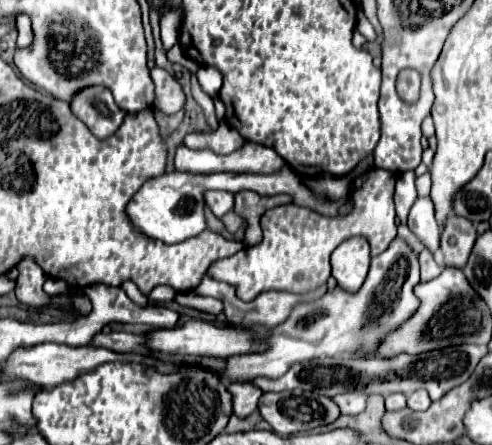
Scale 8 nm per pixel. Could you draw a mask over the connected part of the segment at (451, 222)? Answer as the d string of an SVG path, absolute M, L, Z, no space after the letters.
M448 216L440 234L440 250L446 266L462 268L472 252L472 242L476 242L476 228L472 222L460 216Z

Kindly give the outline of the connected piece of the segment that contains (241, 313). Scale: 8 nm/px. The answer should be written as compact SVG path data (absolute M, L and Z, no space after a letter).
M204 276L202 284L196 288L198 294L202 296L212 296L212 298L218 298L222 300L224 304L223 313L225 314L227 321L231 325L252 328L255 325L265 325L269 327L274 327L276 324L280 324L284 320L284 316L290 314L290 308L296 304L296 294L294 292L262 292L258 298L250 300L250 302L245 303L239 298L236 298L235 288L229 284L224 284L224 282L216 282L216 280L210 280Z

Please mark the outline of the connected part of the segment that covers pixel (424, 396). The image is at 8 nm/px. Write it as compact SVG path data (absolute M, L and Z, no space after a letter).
M414 390L410 396L408 396L408 408L412 410L426 410L430 406L430 396L426 390Z

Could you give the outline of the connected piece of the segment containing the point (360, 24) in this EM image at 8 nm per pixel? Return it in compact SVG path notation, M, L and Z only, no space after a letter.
M362 10L358 12L358 20L356 20L356 30L358 30L358 32L360 32L360 34L362 34L364 38L366 38L366 40L370 40L370 42L372 42L372 40L376 38L376 32L372 30L372 26L370 26L370 22L366 20L366 16L364 16L364 12L362 12Z

